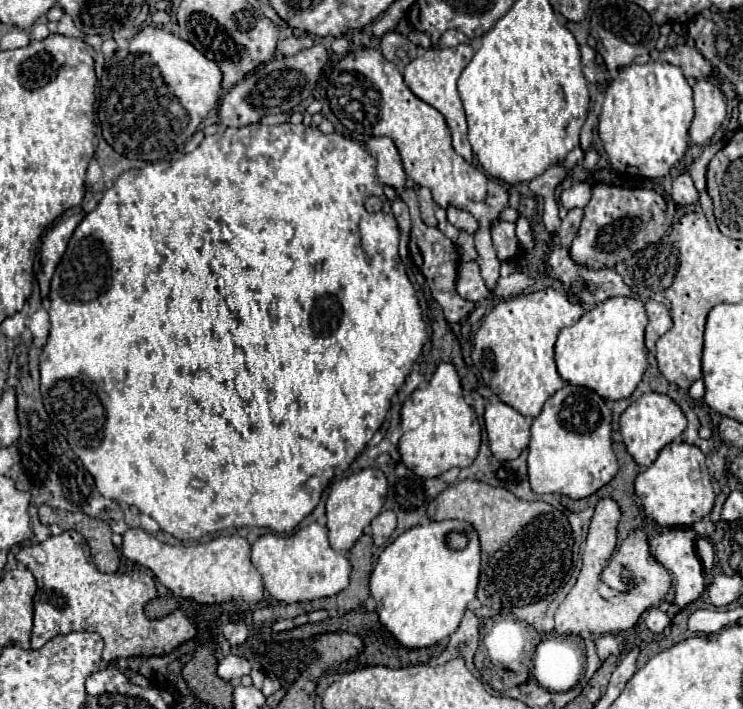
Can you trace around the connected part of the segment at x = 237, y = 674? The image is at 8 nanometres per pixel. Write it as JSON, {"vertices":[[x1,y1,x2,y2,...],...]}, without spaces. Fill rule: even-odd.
{"vertices":[[226,656,220,664,218,664,218,668,224,668,224,680,228,680,228,682,236,682,236,680,240,680,244,674,250,674,250,664,248,664,248,660,246,658,240,658,240,656]]}

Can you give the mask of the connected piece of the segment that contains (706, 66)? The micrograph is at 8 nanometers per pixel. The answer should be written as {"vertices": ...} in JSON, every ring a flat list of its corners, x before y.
{"vertices":[[680,44,680,46,674,46,674,48,666,48,660,54,660,60,674,64,674,66,680,66,686,78,706,78,708,76,708,78,716,80,714,74,712,74,710,62,706,62,706,58,694,46]]}

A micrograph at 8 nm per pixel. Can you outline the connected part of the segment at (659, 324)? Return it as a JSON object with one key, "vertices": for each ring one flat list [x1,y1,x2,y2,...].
{"vertices":[[646,300,646,312,650,318,646,326,646,348,652,352,658,338,664,336,672,328,672,316,664,304,654,302,654,300]]}

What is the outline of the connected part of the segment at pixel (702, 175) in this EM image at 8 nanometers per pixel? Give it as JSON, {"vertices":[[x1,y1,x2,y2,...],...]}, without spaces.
{"vertices":[[724,136,714,138,714,140,702,150,702,154,692,162,692,166,690,166,690,176,692,176,694,186,696,186,698,192,702,192,702,190,706,188,706,168,708,168,708,162,710,162,712,156,722,148,724,140,726,140]]}

